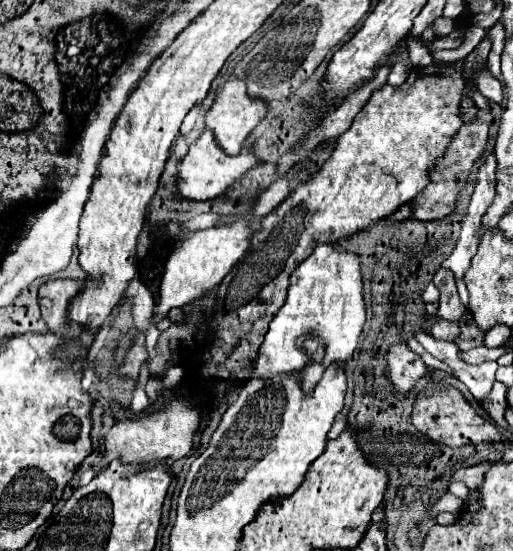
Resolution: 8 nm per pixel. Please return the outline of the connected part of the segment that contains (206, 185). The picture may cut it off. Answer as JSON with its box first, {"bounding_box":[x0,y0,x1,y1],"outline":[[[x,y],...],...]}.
{"bounding_box":[176,130,258,200],"outline":[[[204,130],[202,136],[190,146],[188,154],[180,160],[178,174],[176,174],[176,188],[182,198],[212,200],[212,198],[220,196],[234,180],[238,180],[240,176],[244,176],[248,170],[252,170],[258,164],[258,160],[250,152],[250,148],[244,148],[238,156],[226,156],[220,150],[220,146],[216,144],[216,140],[212,140],[212,138],[214,138],[212,132]]]}

